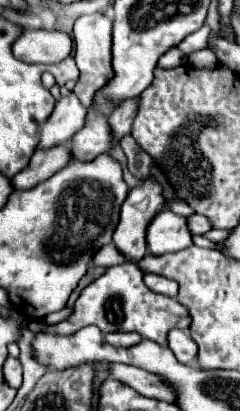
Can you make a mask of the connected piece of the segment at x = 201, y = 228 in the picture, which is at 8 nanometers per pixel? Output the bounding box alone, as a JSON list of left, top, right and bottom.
[189,215,211,235]

